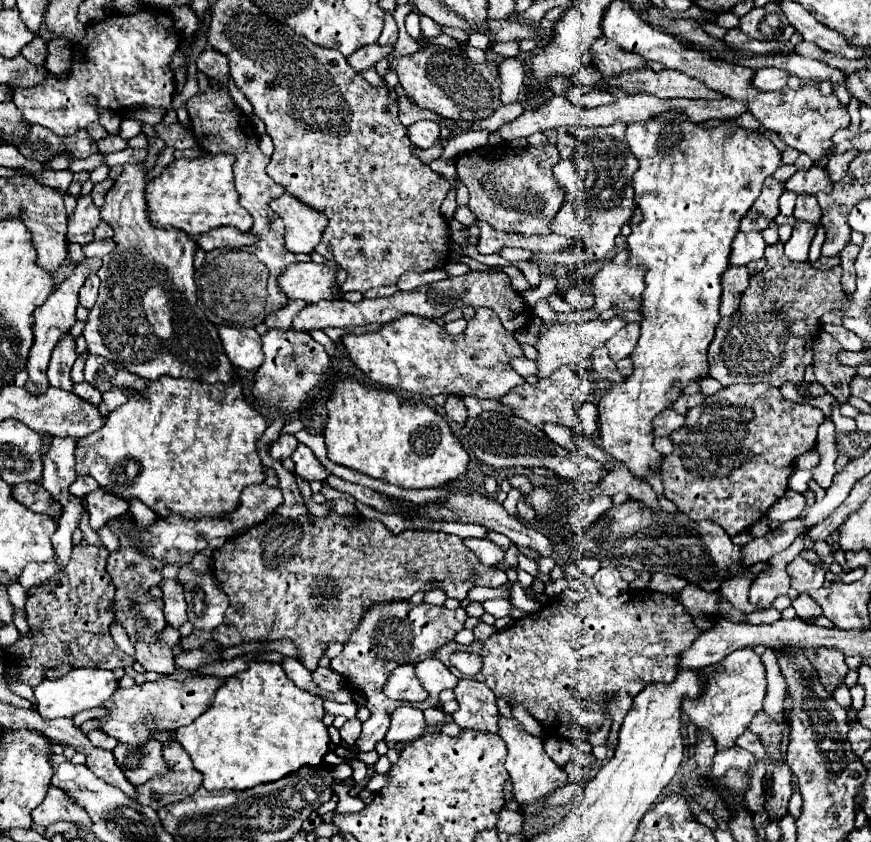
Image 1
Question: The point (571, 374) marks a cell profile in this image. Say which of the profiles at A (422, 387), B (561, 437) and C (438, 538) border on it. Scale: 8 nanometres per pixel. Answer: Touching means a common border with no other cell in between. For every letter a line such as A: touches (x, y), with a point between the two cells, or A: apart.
A: touches (512, 388)
B: touches (557, 424)
C: apart

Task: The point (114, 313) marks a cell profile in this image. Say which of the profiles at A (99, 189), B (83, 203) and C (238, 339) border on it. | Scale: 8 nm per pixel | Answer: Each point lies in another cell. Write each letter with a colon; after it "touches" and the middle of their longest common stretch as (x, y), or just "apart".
A: touches (106, 192)
B: touches (99, 214)
C: touches (224, 349)

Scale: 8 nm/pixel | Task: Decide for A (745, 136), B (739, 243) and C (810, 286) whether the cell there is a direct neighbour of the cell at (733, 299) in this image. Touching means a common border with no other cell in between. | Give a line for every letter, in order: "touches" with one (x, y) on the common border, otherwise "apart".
A: touches (721, 291)
B: touches (737, 265)
C: touches (740, 299)

